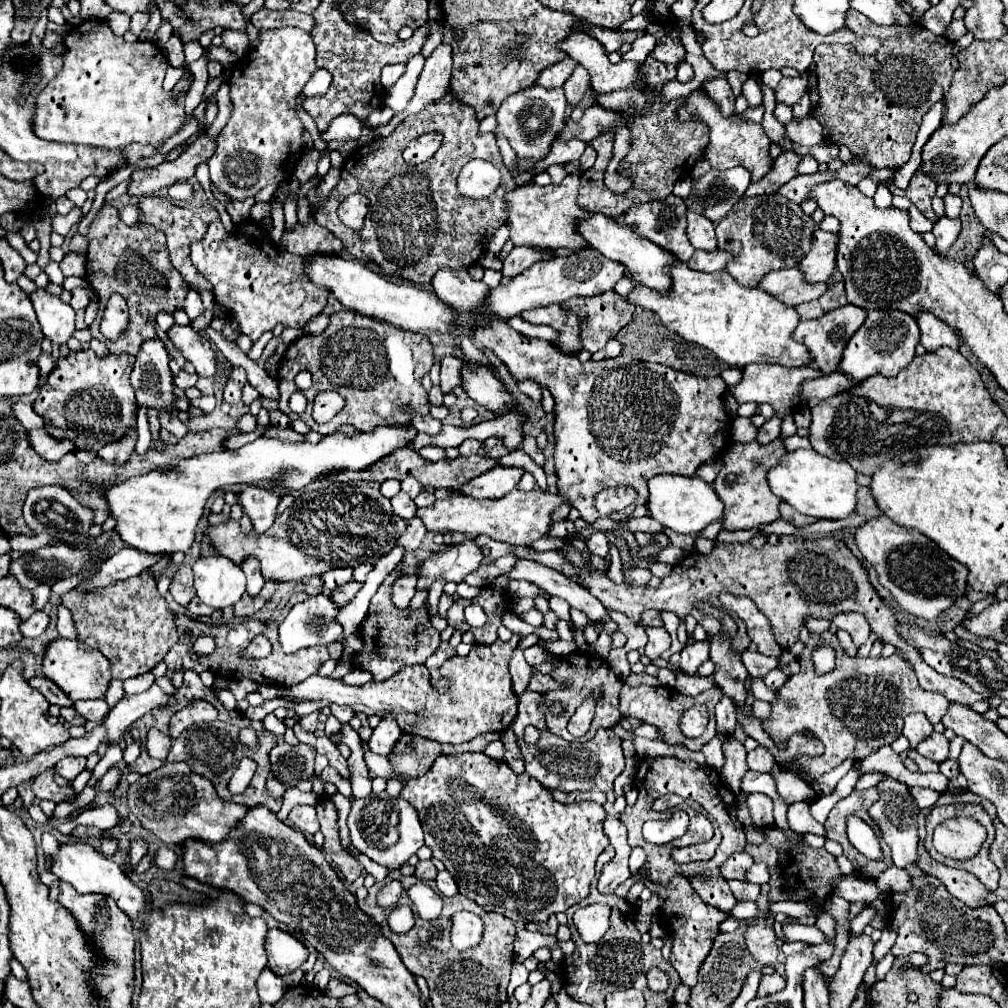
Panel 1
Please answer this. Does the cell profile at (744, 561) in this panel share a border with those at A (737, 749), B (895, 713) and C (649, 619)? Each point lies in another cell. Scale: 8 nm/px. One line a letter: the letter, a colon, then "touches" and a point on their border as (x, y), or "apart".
A: apart
B: touches (918, 680)
C: touches (648, 609)

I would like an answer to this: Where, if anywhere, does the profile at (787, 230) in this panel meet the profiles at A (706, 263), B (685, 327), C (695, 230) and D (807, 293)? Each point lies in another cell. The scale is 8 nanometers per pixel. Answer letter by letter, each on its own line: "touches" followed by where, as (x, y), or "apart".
A: touches (728, 253)
B: touches (737, 281)
C: touches (716, 236)
D: touches (774, 270)

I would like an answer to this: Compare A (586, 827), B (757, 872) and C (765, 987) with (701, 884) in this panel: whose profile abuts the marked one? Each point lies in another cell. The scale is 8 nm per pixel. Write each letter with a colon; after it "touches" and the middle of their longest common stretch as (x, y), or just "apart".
A: apart
B: apart
C: apart

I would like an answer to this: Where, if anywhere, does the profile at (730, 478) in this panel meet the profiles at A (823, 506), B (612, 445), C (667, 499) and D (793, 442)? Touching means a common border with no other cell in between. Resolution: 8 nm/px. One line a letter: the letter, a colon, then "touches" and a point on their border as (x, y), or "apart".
A: touches (767, 478)
B: touches (727, 449)
C: touches (718, 499)
D: touches (783, 445)

